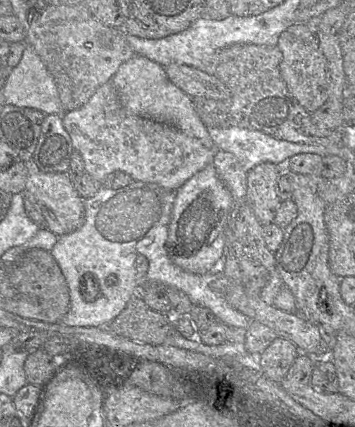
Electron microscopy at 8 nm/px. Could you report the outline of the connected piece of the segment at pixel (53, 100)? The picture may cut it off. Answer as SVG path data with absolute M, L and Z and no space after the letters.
M28 43L19 64L9 70L2 91L8 104L37 109L45 115L65 113L52 75Z

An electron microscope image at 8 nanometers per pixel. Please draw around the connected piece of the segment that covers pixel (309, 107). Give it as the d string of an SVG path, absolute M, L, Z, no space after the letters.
M295 23L281 33L277 47L283 54L280 70L289 92L308 113L313 113L329 98L326 60L316 35L307 23Z

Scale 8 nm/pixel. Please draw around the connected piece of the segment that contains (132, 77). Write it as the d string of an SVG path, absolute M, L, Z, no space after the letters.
M135 54L120 65L111 81L123 107L128 112L172 125L187 135L199 139L207 148L215 148L206 126L195 110L193 99L169 80L165 67L161 64Z

